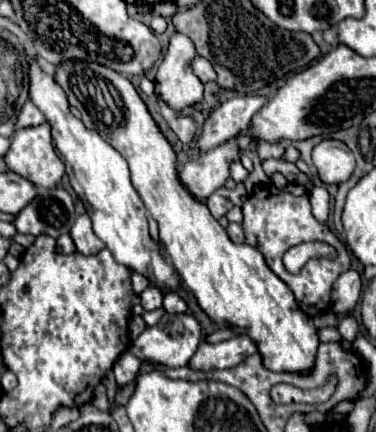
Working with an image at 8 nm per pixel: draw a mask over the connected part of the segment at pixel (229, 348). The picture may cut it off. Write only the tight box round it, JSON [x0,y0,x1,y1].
[191,335,257,369]

